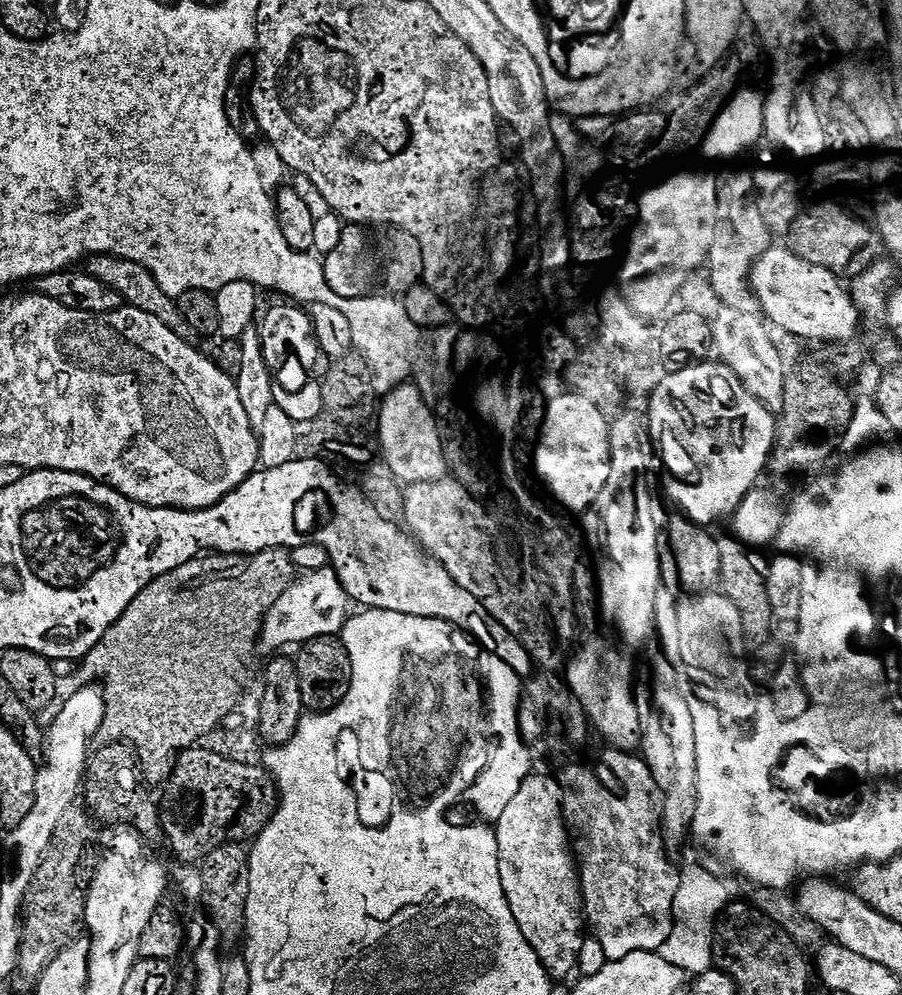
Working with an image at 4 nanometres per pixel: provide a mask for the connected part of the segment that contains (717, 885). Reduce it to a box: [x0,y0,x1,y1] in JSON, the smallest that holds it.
[659,864,729,978]

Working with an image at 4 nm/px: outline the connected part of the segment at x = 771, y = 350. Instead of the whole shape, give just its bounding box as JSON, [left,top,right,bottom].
[711,306,786,414]

